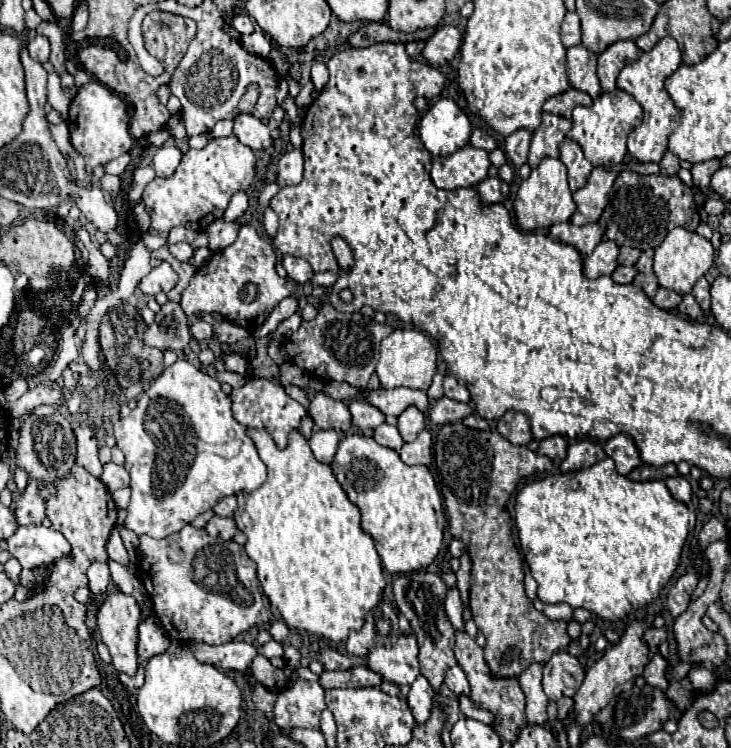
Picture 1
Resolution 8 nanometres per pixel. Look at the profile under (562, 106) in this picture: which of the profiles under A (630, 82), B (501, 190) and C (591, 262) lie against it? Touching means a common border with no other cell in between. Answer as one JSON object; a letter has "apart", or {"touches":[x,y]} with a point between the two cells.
{"A":"apart","B":"apart","C":"apart"}

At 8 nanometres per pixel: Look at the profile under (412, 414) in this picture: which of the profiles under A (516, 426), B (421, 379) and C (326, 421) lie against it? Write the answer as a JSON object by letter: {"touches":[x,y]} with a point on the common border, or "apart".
{"A":"apart","B":"apart","C":"apart"}

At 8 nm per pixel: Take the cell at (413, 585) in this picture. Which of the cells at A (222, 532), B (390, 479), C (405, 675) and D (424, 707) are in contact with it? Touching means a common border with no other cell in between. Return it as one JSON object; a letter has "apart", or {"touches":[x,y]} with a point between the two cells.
{"A":"apart","B":{"touches":[410,571]},"C":{"touches":[418,651]},"D":{"touches":[428,681]}}

